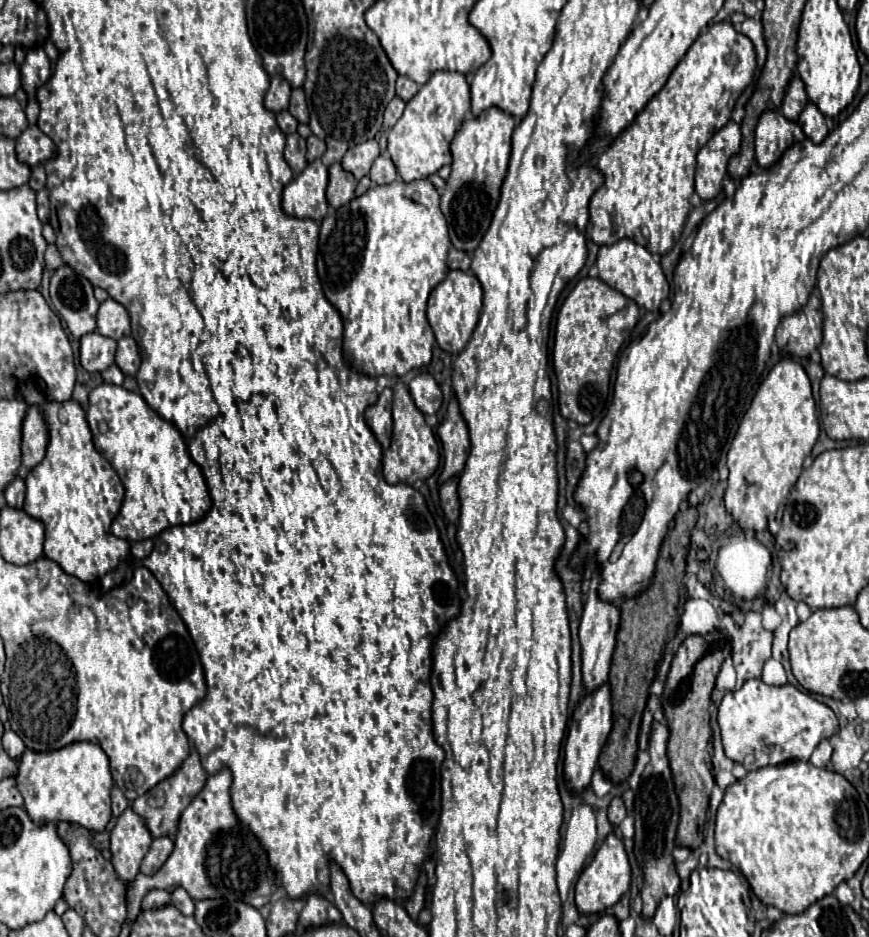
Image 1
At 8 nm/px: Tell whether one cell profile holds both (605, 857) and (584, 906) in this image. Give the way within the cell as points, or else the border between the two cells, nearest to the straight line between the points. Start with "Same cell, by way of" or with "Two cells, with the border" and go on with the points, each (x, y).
Same cell, by way of (600, 877), (593, 890)

